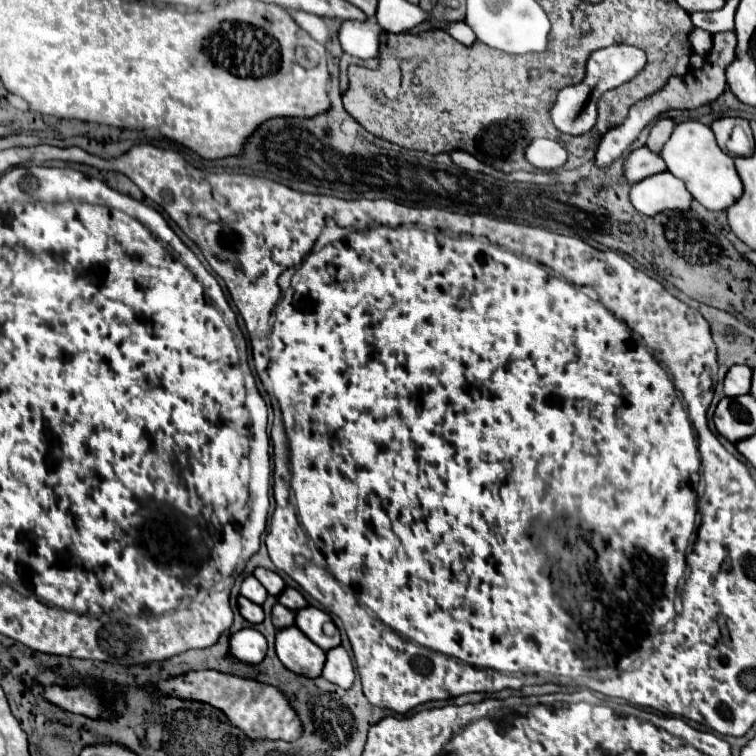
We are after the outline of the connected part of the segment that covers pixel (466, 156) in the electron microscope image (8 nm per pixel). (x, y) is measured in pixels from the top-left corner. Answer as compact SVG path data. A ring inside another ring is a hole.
M452 151L450 157L452 157L452 161L454 161L458 167L468 169L468 171L478 171L478 173L480 173L480 165L482 165L482 163L480 163L476 157L472 157L470 153L464 153L464 151Z

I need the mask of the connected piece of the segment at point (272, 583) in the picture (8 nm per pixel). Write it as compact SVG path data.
M258 567L256 571L254 571L254 575L256 575L256 579L264 585L264 589L268 591L268 595L272 595L272 597L278 597L282 591L284 591L284 579L278 575L278 573L274 573L274 571L268 571L268 569L264 569L264 567Z

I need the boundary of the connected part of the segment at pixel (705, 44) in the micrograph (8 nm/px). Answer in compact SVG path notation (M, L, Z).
M694 29L690 35L690 43L692 43L694 53L708 55L708 51L712 49L712 35L706 33L704 29Z

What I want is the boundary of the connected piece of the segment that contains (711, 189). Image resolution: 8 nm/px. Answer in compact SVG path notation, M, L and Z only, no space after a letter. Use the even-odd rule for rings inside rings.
M684 121L676 125L662 147L660 157L666 163L666 171L684 181L692 197L708 211L724 211L742 197L742 181L734 169L732 157L718 147L712 129L700 121Z

